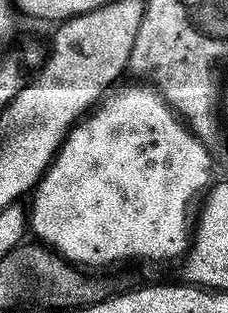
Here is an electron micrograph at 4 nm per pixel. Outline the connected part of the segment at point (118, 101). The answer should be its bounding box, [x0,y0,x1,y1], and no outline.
[28,84,212,267]

